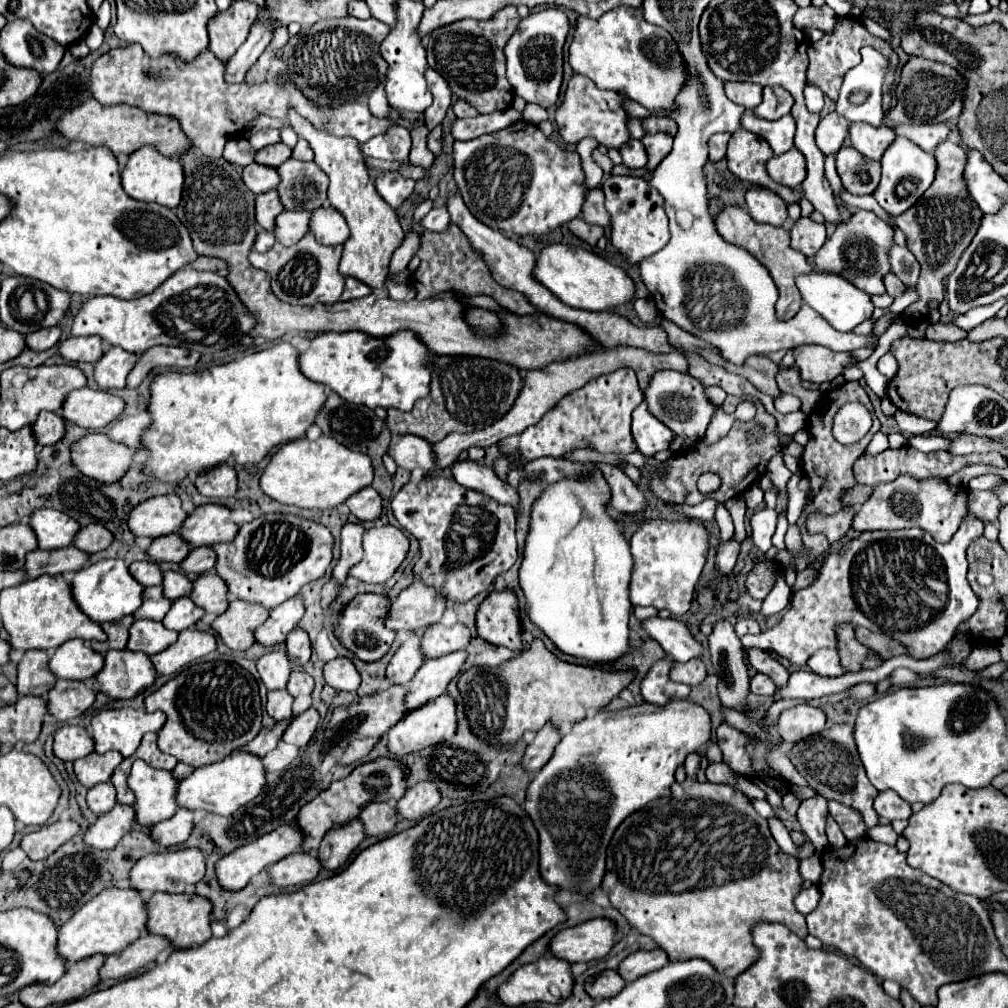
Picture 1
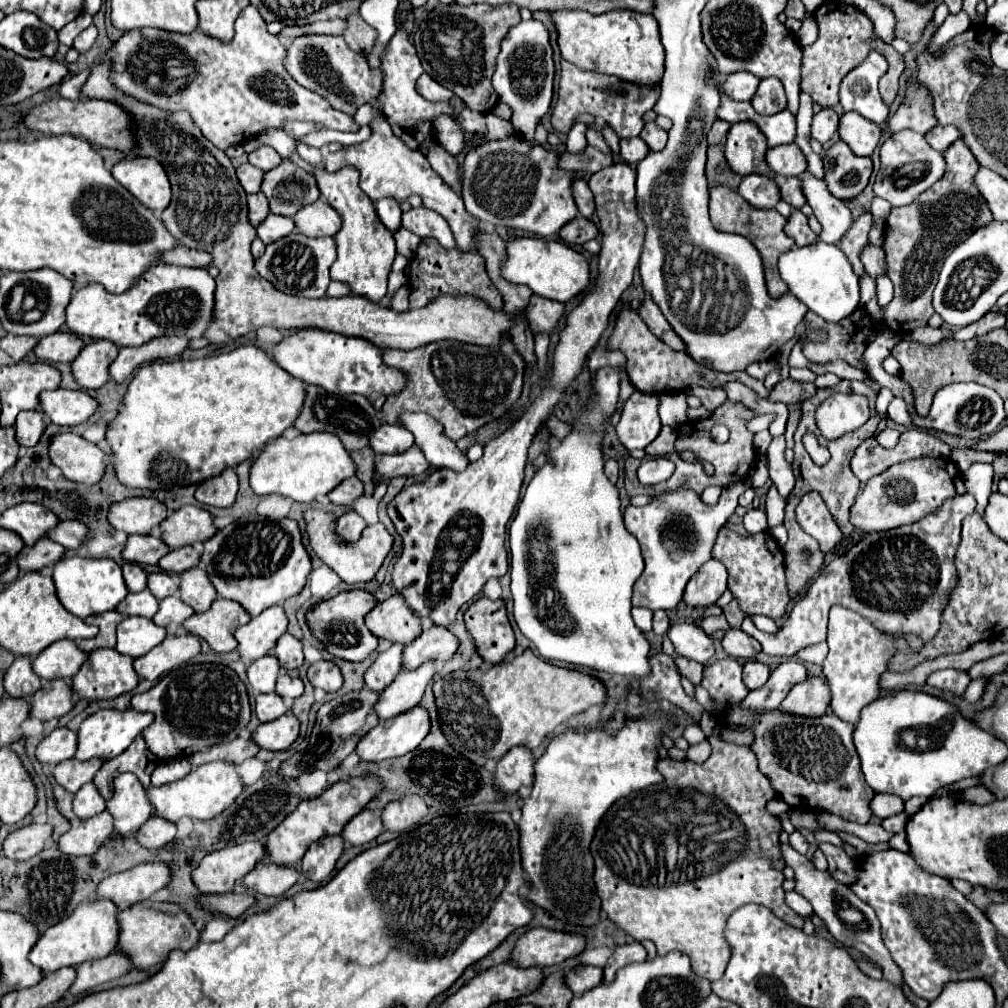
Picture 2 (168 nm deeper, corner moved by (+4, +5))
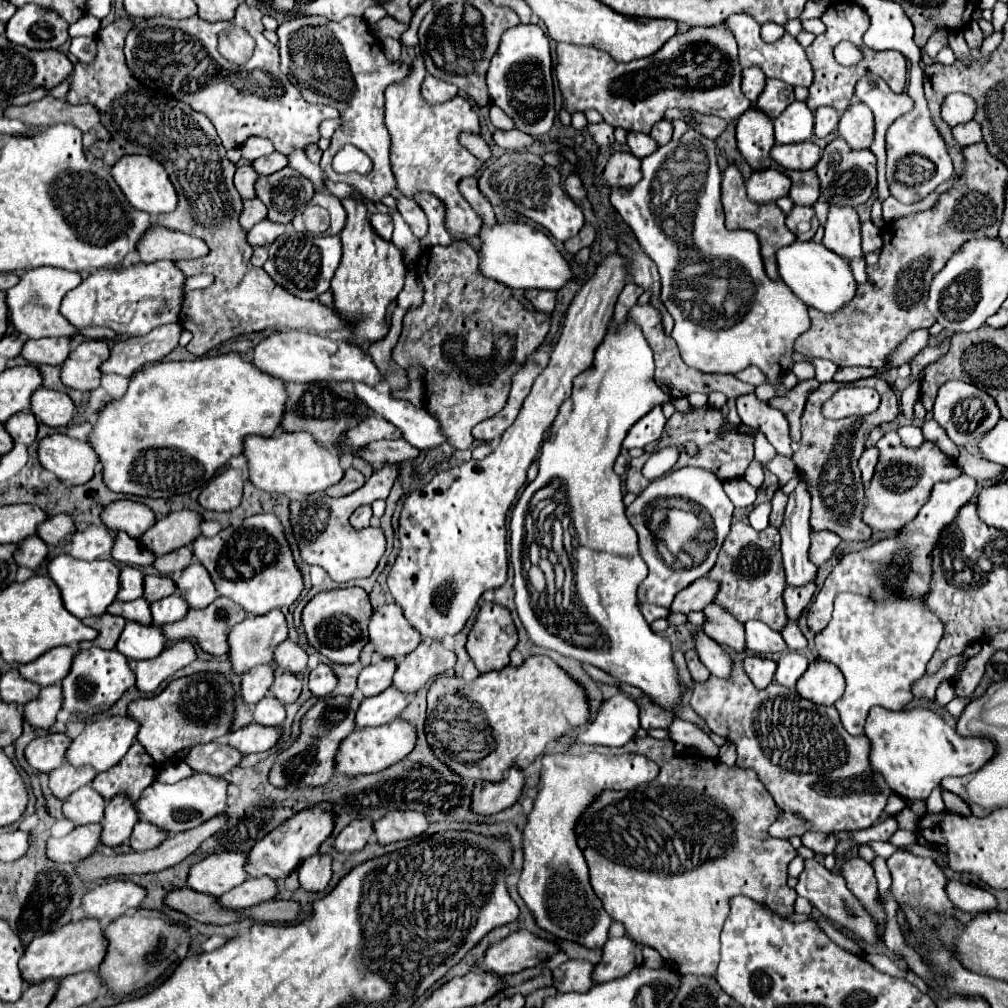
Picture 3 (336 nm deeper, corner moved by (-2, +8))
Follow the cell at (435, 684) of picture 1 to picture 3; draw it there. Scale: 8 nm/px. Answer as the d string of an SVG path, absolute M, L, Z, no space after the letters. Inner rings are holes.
M390 686L378 696L364 698L356 710L356 728L374 728L396 720L398 714L408 706L410 698L412 696L398 692L394 686Z

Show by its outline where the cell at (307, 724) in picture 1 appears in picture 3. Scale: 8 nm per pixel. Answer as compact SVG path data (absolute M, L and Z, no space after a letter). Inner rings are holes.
M248 724L238 730L232 730L228 734L228 744L236 748L242 756L266 752L272 748L280 738L280 732L276 728L262 728L260 724Z

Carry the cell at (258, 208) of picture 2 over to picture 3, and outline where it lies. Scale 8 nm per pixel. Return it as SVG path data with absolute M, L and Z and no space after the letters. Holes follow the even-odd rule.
M258 198L244 200L244 208L240 214L240 226L244 230L250 230L254 224L258 224L264 218L266 218L266 206Z

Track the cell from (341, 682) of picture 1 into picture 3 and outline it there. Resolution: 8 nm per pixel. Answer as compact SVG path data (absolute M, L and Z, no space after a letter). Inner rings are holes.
M318 664L308 676L308 688L316 698L326 698L336 688L338 680L328 664Z

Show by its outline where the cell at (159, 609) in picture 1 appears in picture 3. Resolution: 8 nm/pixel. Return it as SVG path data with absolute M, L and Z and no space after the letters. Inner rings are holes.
M142 598L130 600L130 602L114 602L114 604L110 604L108 612L114 614L114 616L122 616L126 620L138 622L138 624L146 624L146 626L152 624L150 604L146 600L142 600Z

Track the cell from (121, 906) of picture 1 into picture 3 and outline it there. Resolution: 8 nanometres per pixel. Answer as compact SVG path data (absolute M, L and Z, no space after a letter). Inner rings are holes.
M76 920L70 924L64 924L62 928L48 932L46 936L34 938L22 958L20 958L20 976L28 984L40 984L44 980L62 980L66 976L96 970L102 962L102 956L106 954L106 940L102 940L102 928L96 920Z

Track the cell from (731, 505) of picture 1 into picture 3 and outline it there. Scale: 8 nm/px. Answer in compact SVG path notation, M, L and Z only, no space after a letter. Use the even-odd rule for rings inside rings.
M708 604L702 612L706 618L702 632L708 638L718 642L720 646L744 652L744 624L738 624L724 608L718 608L716 604Z

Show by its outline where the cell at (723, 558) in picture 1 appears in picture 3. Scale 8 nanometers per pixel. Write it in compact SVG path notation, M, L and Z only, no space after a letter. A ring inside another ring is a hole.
M708 578L696 580L694 584L690 584L688 588L676 594L674 602L670 604L670 612L688 614L692 610L702 610L704 606L708 606L714 600L716 592L718 592L718 584L714 584L712 580Z

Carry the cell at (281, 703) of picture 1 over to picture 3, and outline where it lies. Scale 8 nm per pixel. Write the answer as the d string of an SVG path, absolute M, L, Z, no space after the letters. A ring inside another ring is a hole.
M266 696L262 702L256 704L254 708L254 722L262 724L262 726L280 726L286 718L284 706L274 700L272 696Z

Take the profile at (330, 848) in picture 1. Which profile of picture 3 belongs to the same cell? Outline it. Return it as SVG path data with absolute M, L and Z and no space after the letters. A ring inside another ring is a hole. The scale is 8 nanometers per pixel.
M322 854L308 858L298 868L298 878L300 878L300 886L304 890L322 892L332 878L332 858L322 856Z

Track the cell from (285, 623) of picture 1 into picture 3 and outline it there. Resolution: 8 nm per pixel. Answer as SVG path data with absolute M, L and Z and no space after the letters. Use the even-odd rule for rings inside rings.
M270 610L262 616L246 616L230 634L228 634L228 658L232 664L232 672L236 674L244 674L254 666L262 666L262 664L270 664L274 660L274 650L276 646L288 638L288 628L286 628L286 620L284 614L280 610Z

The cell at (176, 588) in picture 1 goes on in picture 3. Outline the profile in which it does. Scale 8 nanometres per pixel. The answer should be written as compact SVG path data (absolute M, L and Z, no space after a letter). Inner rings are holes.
M146 576L144 578L144 598L148 602L156 602L160 598L166 598L174 594L176 584L168 576Z

